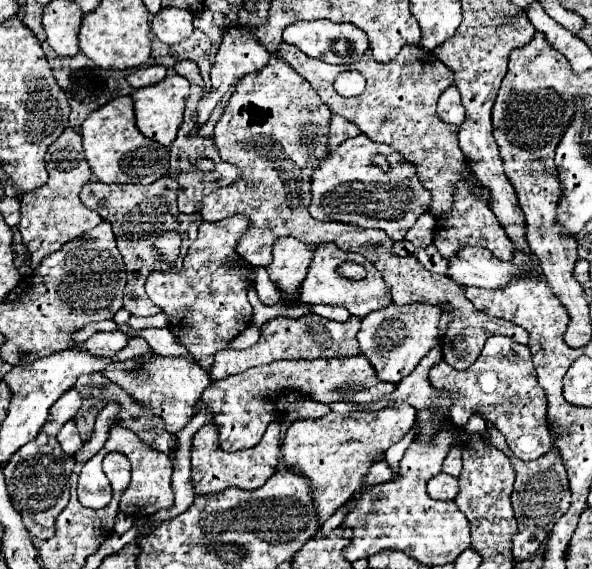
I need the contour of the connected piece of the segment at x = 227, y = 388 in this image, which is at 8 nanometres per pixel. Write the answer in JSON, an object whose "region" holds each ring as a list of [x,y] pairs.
{"region":[[[362,354],[354,358],[336,360],[280,360],[266,366],[256,366],[246,372],[214,380],[202,396],[200,408],[210,406],[214,412],[212,422],[220,428],[220,448],[226,452],[252,448],[260,442],[268,420],[280,420],[280,412],[298,396],[308,394],[318,402],[378,402],[396,390],[396,384],[382,382],[372,370],[372,364]]]}

